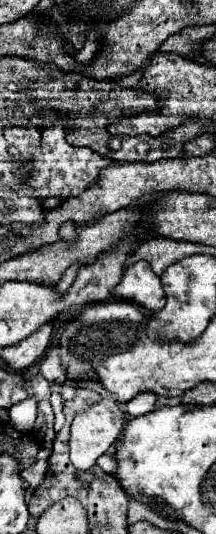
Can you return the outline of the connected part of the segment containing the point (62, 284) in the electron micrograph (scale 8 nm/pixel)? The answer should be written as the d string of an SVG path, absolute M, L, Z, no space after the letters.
M76 263L65 271L60 282L57 284L56 290L59 295L65 295L65 293L71 287L73 281L75 280L79 267L81 267L81 265L77 265Z

